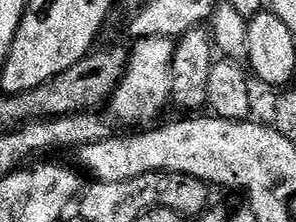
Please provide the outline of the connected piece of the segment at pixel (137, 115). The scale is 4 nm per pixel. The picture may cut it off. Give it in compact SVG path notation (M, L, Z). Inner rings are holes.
M152 36L137 40L134 45L129 52L129 64L125 67L123 78L107 100L108 115L121 124L133 124L136 120L157 116L165 107L170 106L173 99L174 41L168 36Z

